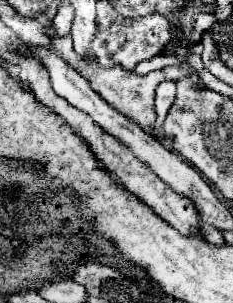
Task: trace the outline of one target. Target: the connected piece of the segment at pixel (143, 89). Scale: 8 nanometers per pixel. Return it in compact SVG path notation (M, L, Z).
M48 25L42 29L48 37L50 37L50 43L52 43L52 49L68 63L72 65L74 69L78 69L78 73L82 73L82 77L86 77L92 85L92 89L104 99L108 101L114 109L118 109L120 113L124 113L126 117L130 117L138 127L142 127L144 131L148 131L154 121L156 121L156 111L154 111L154 91L158 87L158 83L164 81L164 73L162 71L150 71L146 75L138 75L134 71L128 71L128 69L122 69L120 65L112 65L110 69L102 69L96 59L90 59L90 61L82 61L82 57L78 57L78 53L74 53L74 47L72 47L72 41L70 41L70 33L60 37L54 29L54 25Z

